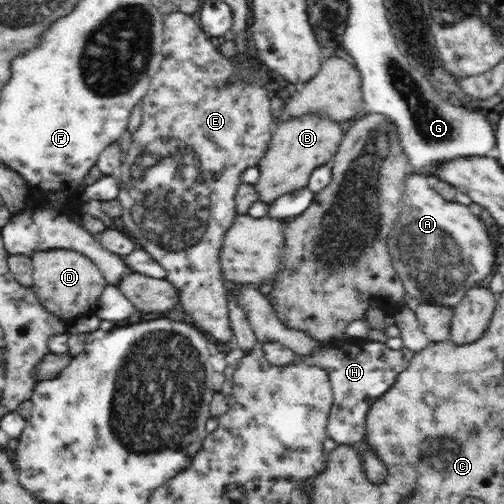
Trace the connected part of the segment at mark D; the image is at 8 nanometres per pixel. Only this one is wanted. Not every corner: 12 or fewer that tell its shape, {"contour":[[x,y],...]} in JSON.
{"contour":[[31,253],[31,287],[64,322],[96,311],[107,284],[90,257]]}

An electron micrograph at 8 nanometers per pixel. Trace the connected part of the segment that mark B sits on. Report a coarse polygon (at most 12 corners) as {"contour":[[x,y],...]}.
{"contour":[[285,118],[258,162],[255,190],[272,204],[332,163],[342,123]]}

